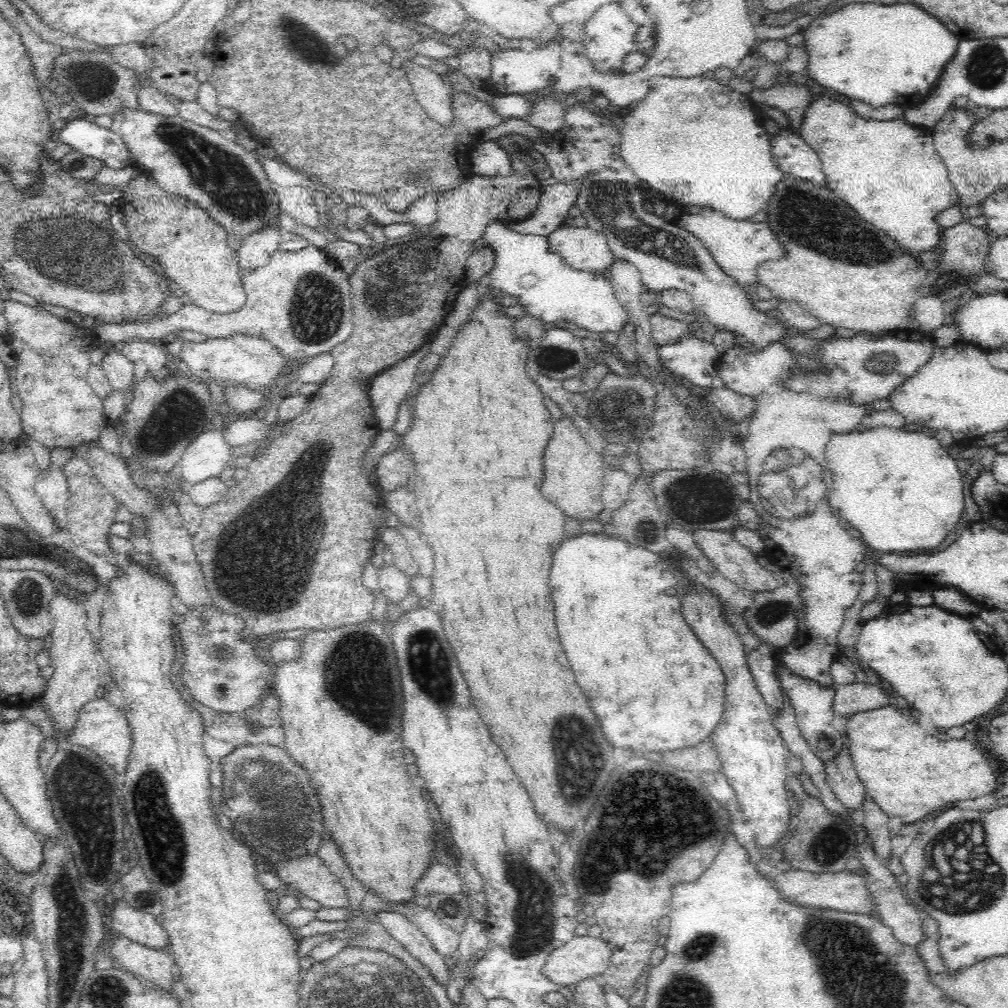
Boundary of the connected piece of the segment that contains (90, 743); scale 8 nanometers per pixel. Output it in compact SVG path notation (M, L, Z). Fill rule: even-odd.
M100 694L80 708L76 726L72 728L72 732L68 732L68 742L90 750L94 755L102 758L117 774L121 774L125 773L132 749L132 729L122 707L112 705Z

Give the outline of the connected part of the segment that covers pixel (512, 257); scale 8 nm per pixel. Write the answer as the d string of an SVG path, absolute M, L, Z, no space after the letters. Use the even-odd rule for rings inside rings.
M493 220L486 227L484 236L480 243L490 247L496 256L490 274L490 293L498 294L500 297L510 294L518 299L518 305L526 307L528 315L542 319L544 324L555 322L572 322L580 328L597 332L599 336L604 332L616 332L620 335L626 326L630 326L630 315L616 299L614 288L607 278L600 272L579 271L572 269L565 260L548 248L547 237L538 235L526 235L524 233L512 232L500 220Z

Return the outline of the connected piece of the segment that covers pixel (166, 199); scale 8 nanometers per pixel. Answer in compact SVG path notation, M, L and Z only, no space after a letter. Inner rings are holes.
M144 170L130 179L123 192L122 215L132 245L148 256L154 256L155 262L164 269L164 276L174 287L182 289L194 305L213 314L228 315L246 305L247 297L242 285L242 275L239 274L237 252L230 249L227 232L212 220L208 212L175 194L164 192Z

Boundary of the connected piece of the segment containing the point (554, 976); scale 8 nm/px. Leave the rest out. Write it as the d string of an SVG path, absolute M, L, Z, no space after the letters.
M575 935L548 956L542 972L556 984L576 985L586 978L599 979L611 956L612 947L604 939Z

